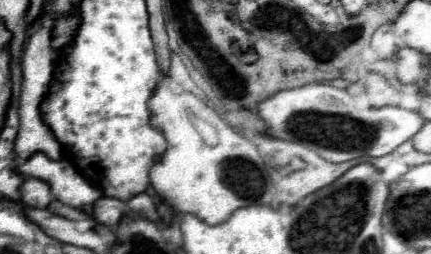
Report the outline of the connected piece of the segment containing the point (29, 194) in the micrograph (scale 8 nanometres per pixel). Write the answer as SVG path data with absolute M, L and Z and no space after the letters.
M24 179L22 187L20 187L20 201L26 207L48 207L48 203L52 201L50 189L46 183L42 183L40 179Z

